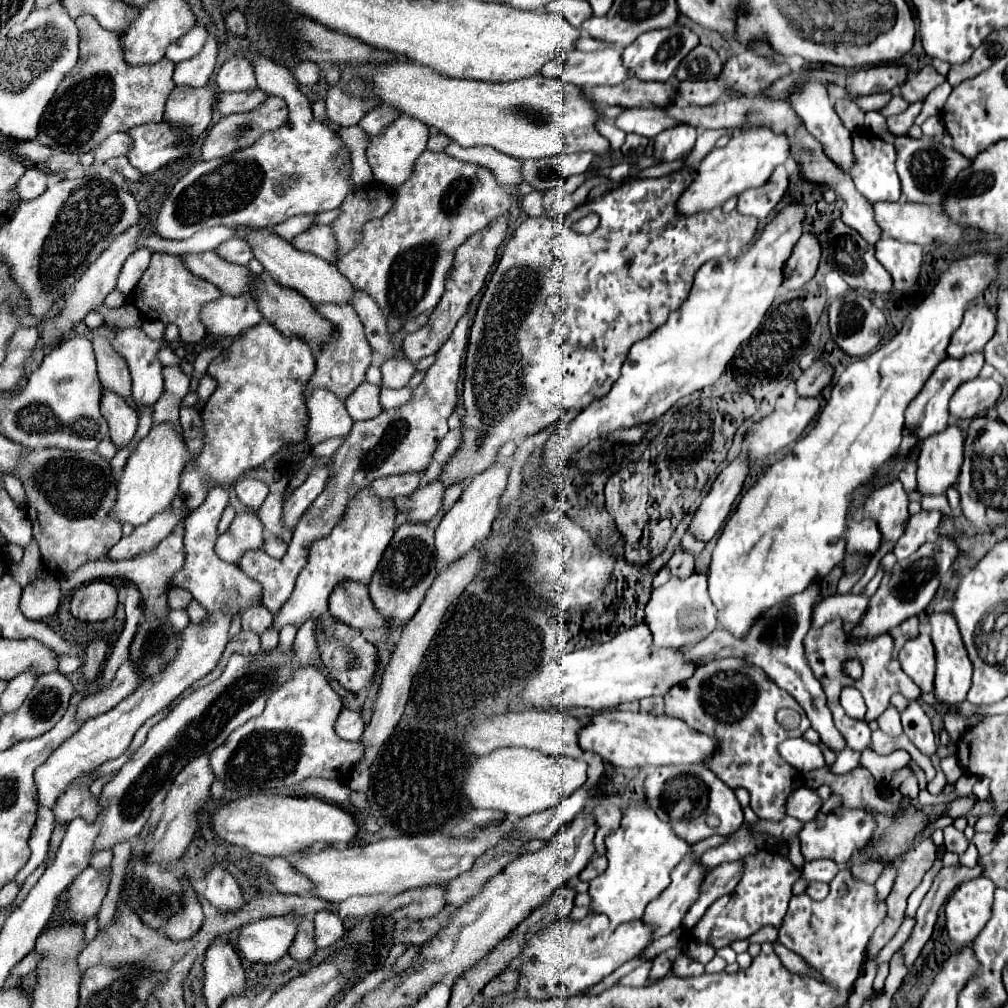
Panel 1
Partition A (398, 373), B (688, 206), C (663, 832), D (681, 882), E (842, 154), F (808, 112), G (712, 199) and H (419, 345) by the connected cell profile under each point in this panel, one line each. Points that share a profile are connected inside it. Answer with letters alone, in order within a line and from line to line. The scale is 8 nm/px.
A
B G
C
D
E F
H

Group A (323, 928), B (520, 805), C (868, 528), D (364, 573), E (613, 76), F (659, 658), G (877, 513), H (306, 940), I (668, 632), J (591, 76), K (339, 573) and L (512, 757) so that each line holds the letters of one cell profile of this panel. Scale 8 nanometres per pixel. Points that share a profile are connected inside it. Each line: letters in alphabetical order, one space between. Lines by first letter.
A
B L
C
D K
E J
F
G
H
I

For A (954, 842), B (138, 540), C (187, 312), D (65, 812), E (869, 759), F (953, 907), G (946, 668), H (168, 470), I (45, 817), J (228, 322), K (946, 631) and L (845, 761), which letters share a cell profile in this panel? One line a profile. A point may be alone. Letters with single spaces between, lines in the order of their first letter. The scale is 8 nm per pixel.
A
B
C
D
E
F
G K
H
I
J
L

